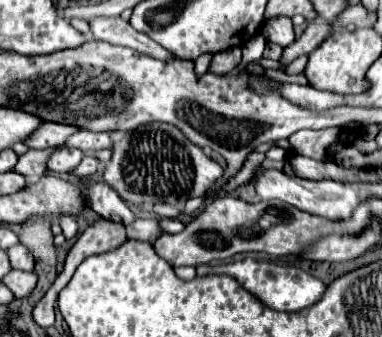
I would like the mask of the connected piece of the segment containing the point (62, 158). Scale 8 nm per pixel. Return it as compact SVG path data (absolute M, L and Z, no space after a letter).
M59 146L47 158L47 170L55 172L55 174L67 174L67 172L71 172L81 162L81 158L83 158L81 150Z

